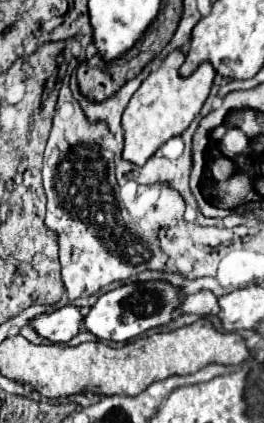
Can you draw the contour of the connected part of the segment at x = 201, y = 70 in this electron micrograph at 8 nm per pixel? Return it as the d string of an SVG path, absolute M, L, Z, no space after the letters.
M173 50L157 70L153 70L139 86L139 90L131 96L131 102L127 104L123 112L123 130L125 130L125 150L123 158L143 166L163 142L169 138L181 134L201 112L209 90L213 86L215 68L211 62L201 64L191 76L183 78L179 76L179 66L183 64L185 54L181 50Z

